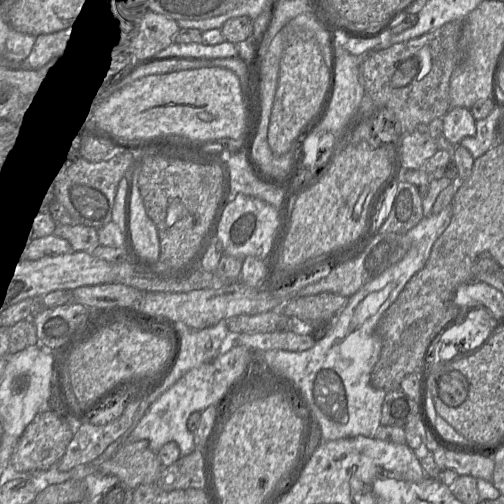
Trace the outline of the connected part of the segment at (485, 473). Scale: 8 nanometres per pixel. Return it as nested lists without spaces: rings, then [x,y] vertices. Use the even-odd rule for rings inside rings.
[[[442,451],[441,464],[454,470],[459,476],[471,476],[487,481],[491,481],[495,465],[493,458]]]

